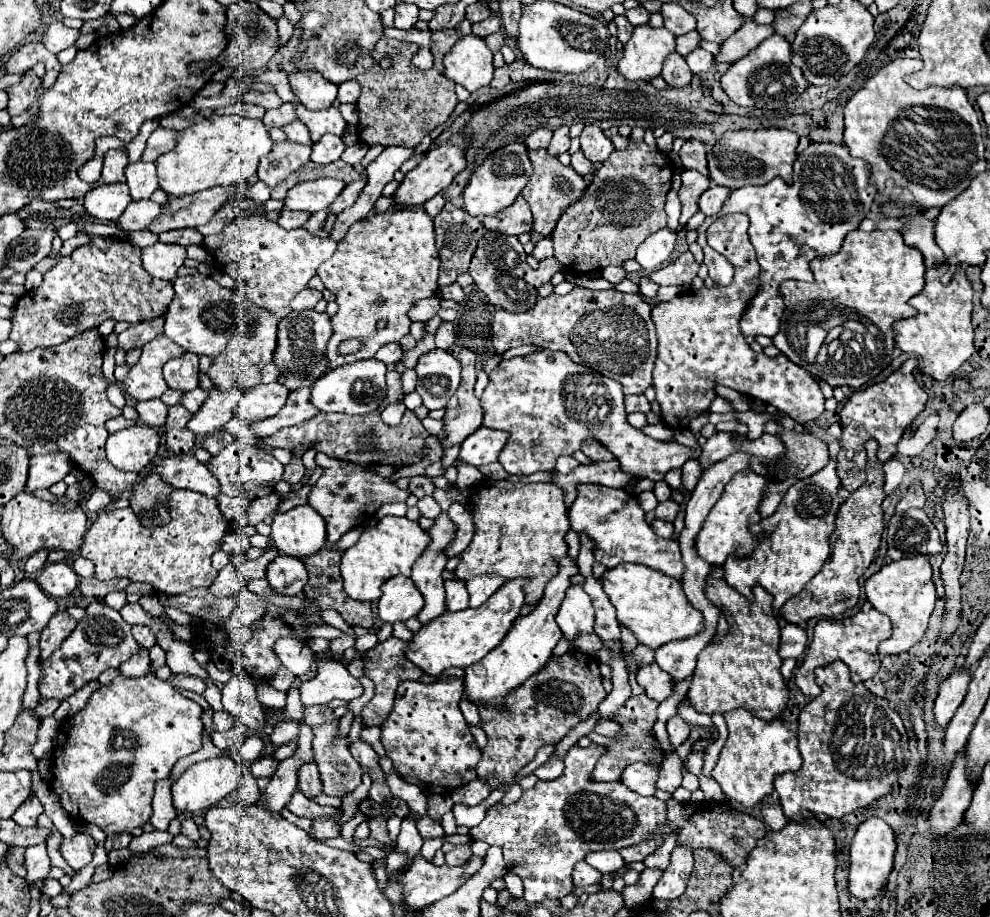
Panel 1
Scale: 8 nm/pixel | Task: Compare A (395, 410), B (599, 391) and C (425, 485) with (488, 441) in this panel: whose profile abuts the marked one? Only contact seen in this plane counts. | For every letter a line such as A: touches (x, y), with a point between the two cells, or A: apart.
A: apart
B: touches (501, 430)
C: apart

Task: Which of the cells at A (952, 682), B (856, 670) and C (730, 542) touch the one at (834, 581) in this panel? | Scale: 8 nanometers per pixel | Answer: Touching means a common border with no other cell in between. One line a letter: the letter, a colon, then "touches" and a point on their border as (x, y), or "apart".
A: apart
B: touches (829, 617)
C: apart

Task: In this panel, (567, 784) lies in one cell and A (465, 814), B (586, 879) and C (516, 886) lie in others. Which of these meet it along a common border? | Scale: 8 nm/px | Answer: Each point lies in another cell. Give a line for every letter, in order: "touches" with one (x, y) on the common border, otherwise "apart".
A: touches (485, 815)
B: touches (571, 872)
C: touches (519, 878)

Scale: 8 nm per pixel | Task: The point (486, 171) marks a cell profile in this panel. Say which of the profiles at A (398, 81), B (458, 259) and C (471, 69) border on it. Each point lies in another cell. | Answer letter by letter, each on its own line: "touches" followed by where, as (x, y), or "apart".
A: apart
B: touches (467, 212)
C: apart

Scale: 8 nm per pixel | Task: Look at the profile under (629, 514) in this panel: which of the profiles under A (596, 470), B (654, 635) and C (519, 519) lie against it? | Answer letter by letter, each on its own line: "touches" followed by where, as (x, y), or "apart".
A: touches (597, 484)
B: touches (648, 566)
C: touches (569, 517)

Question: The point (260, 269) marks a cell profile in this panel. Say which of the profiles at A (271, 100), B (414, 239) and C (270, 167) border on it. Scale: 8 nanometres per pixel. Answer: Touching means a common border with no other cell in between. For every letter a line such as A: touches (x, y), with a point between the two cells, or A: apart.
A: apart
B: touches (326, 260)
C: apart

